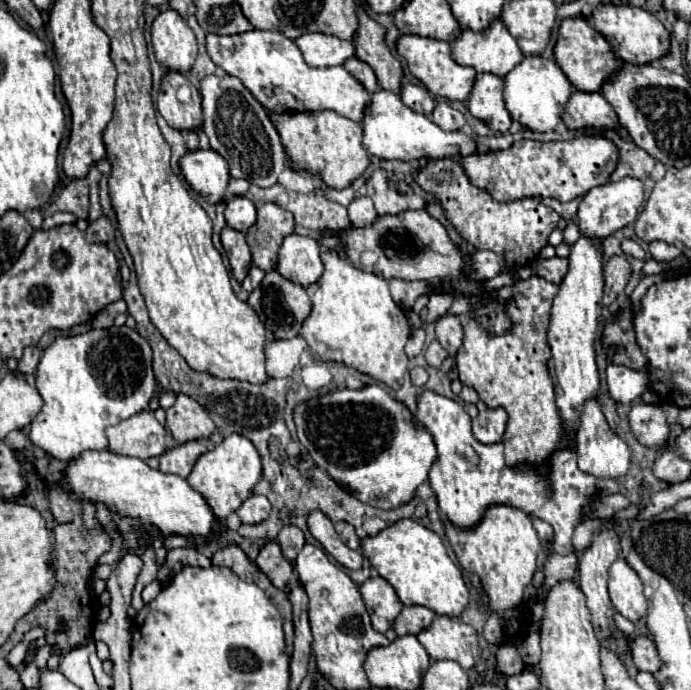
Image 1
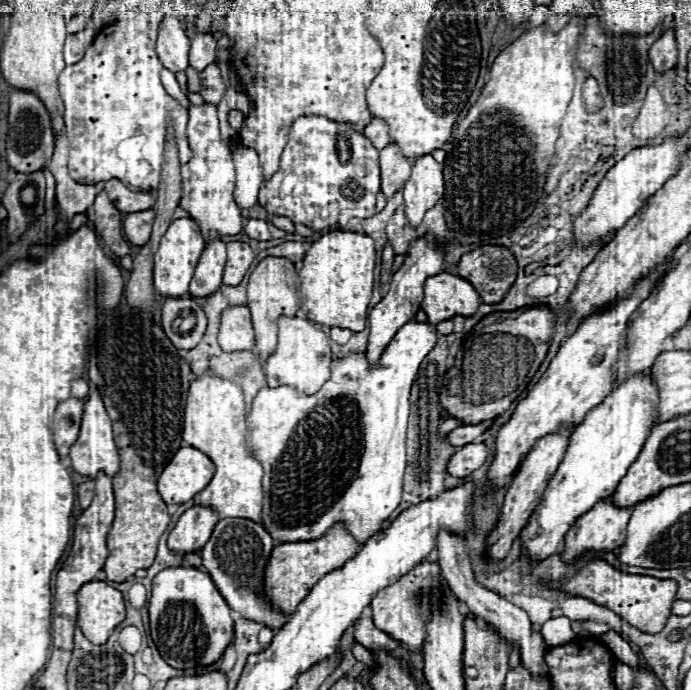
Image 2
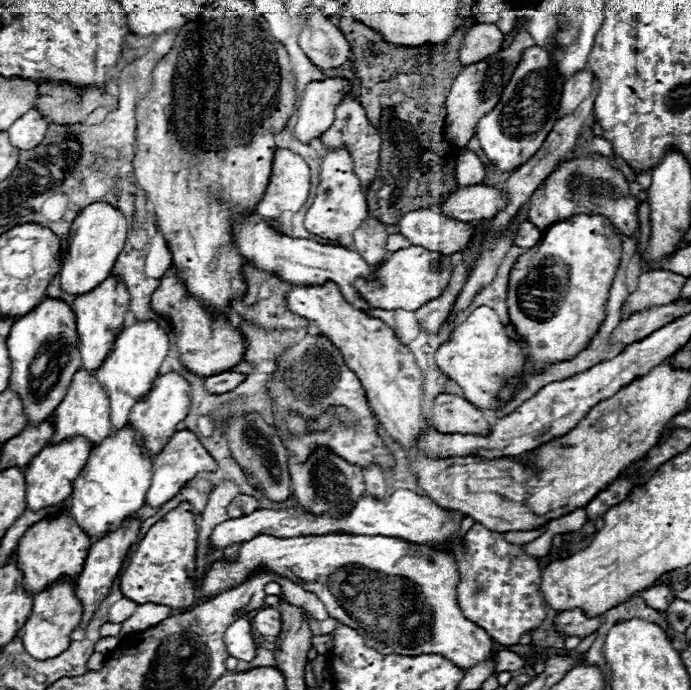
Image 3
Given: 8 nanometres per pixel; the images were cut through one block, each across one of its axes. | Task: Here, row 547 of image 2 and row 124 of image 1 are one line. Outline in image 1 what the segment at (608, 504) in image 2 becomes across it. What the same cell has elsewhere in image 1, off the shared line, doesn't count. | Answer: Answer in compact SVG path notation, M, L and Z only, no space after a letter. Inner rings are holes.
M574 92L566 106L566 114L562 120L568 130L616 130L624 140L628 140L626 128L620 128L618 116L608 100L598 92Z

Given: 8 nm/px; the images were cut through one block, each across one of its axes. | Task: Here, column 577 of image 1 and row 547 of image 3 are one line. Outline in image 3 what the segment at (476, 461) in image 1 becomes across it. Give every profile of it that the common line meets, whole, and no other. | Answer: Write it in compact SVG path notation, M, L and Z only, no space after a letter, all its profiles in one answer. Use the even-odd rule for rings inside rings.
M474 524L464 536L464 548L452 550L458 564L458 606L462 614L484 628L498 644L512 646L520 636L538 630L546 618L540 586L540 562L526 554L524 544L506 542L502 532L490 532Z

